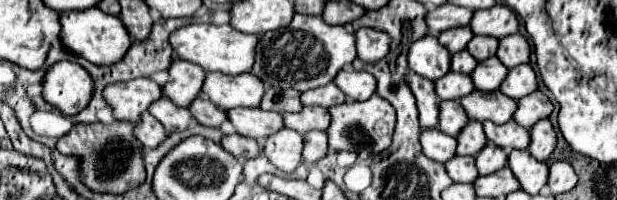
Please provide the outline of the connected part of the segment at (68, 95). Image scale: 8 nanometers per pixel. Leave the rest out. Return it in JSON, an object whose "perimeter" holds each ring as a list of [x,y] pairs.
{"perimeter":[[[58,61],[46,69],[42,97],[64,115],[76,115],[92,97],[92,79],[78,63]]]}

